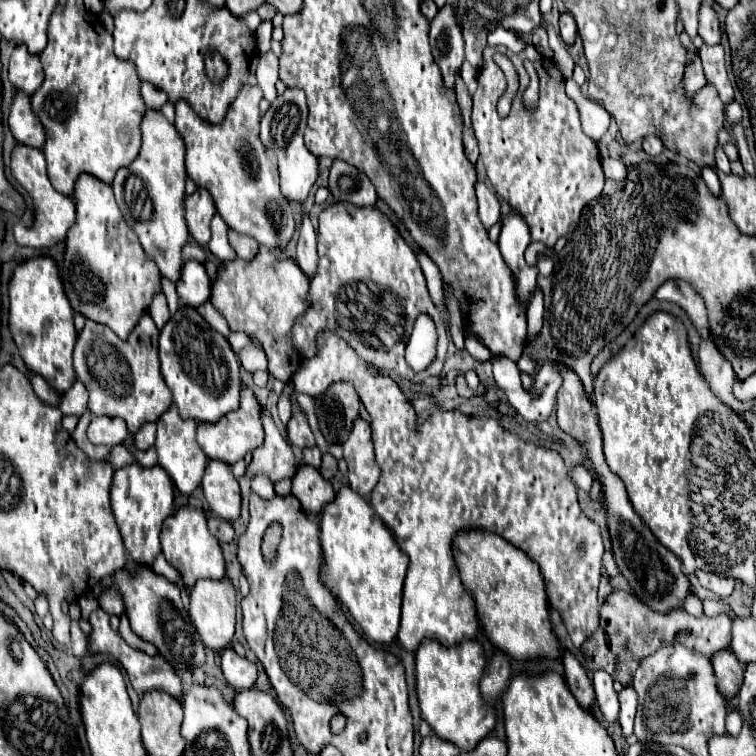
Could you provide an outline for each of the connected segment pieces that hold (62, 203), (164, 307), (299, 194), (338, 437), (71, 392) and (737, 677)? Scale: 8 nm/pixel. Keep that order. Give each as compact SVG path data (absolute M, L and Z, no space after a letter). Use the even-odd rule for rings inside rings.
M16 145L10 157L10 169L12 169L12 177L24 187L24 191L32 197L34 201L34 225L32 227L24 227L24 225L14 225L14 239L18 245L26 245L26 247L50 247L56 245L58 241L62 241L66 237L66 231L70 229L70 225L74 223L76 217L76 205L72 197L66 197L58 191L54 191L54 187L48 181L46 175L46 161L40 149L36 147L28 147L28 145Z
M158 291L150 303L150 315L156 323L158 329L164 327L164 323L170 319L170 309L168 309L168 303L166 303L166 295L164 291Z
M286 89L280 97L276 97L270 109L262 117L260 139L262 143L276 155L278 159L278 173L280 173L280 189L288 201L304 203L316 177L318 177L318 159L306 149L304 145L304 131L306 131L306 97L300 89Z
M334 383L318 397L320 427L328 441L344 443L358 417L360 397L350 383Z
M76 381L66 393L60 395L60 401L56 405L64 415L76 415L80 417L82 413L88 411L88 391L84 383Z
M724 649L712 655L712 665L716 673L718 691L726 701L730 701L742 687L742 675L744 675L742 663L736 661L736 657L728 649Z

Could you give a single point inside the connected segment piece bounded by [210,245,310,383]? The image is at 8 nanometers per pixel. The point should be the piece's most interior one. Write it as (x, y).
(262, 296)

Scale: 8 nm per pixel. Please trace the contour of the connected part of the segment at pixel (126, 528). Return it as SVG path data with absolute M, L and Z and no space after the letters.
M132 463L128 467L122 467L114 473L110 501L112 501L112 511L118 521L128 555L132 555L132 559L136 559L140 563L152 565L156 555L162 551L160 531L162 531L164 519L172 513L174 483L172 483L170 475L160 465L140 467L136 463Z

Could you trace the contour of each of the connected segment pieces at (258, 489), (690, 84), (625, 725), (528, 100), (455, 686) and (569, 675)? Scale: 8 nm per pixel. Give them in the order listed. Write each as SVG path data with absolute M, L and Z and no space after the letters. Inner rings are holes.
M258 477L258 479L254 479L252 489L254 489L255 494L265 500L272 499L276 494L274 485L273 483L270 483L268 477Z
M694 53L692 63L688 63L688 65L686 65L686 69L684 69L684 89L686 89L688 99L692 101L692 99L696 97L696 93L698 93L702 87L706 87L706 85L708 85L708 81L706 81L704 71L702 71L700 55L698 55L698 53Z
M624 687L618 693L620 699L620 725L626 737L634 733L634 717L636 717L636 707L638 707L638 697L632 687Z
M532 77L530 79L530 84L526 89L526 93L524 93L524 105L528 107L528 109L534 109L536 107L536 99L538 99L539 92L539 77Z
M424 639L416 651L416 691L422 719L438 737L454 743L460 751L472 751L496 723L494 711L482 701L478 689L484 667L482 645L472 639L454 647L444 647L436 639Z
M564 651L564 653L562 653L562 661L564 661L566 683L568 683L570 691L572 691L574 697L580 701L582 707L590 709L592 703L594 703L594 687L592 687L592 679L588 677L586 669L582 667L582 663L576 659L574 653Z

